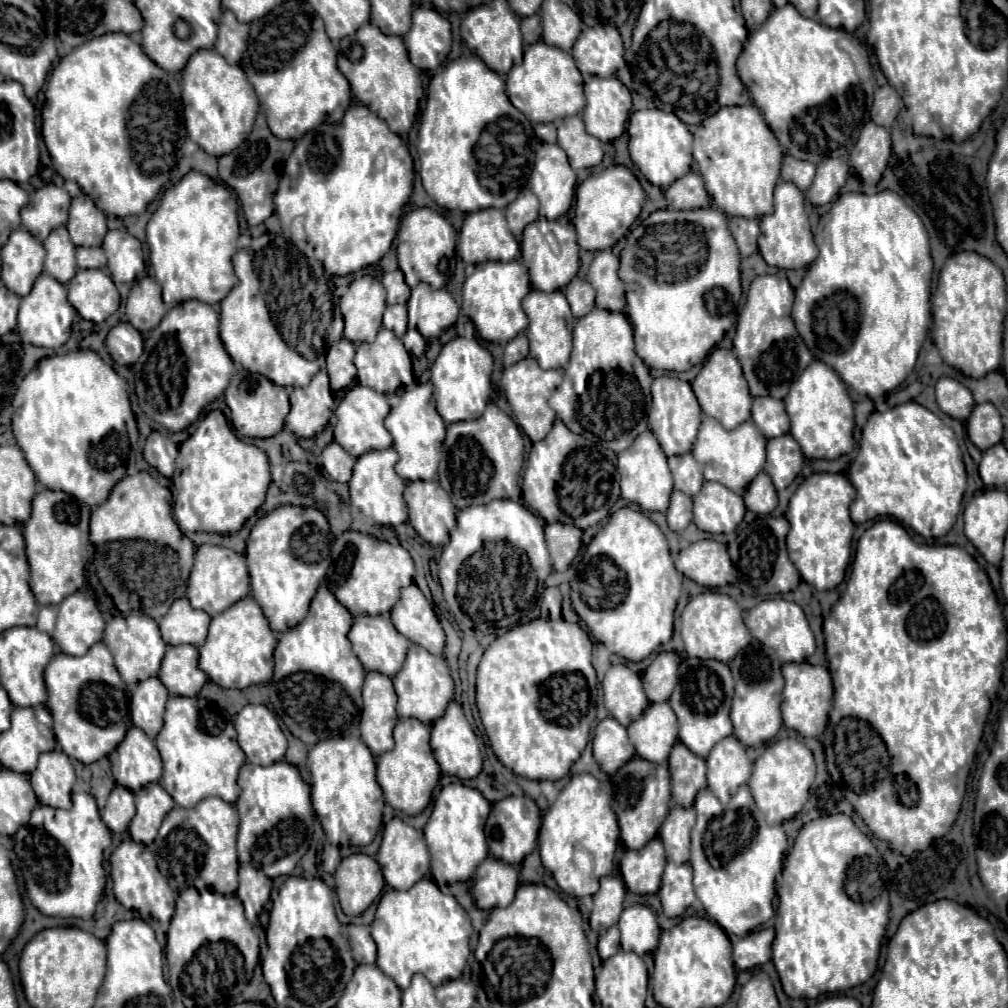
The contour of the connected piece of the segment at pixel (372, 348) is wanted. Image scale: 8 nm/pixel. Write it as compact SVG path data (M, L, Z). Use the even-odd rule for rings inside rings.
M380 329L376 341L360 343L356 349L354 365L358 369L358 381L380 393L394 393L396 389L414 385L411 355L404 349L402 341L390 333L390 329Z

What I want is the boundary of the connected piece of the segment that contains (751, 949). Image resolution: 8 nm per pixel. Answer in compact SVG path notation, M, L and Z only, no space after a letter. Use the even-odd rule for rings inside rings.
M764 927L752 931L746 937L740 937L734 943L734 965L738 969L752 969L756 965L768 963L772 957L772 941L774 941L772 927Z

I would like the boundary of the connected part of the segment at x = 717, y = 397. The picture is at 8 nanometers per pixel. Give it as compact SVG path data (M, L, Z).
M714 349L706 361L702 371L692 381L692 389L698 397L698 403L702 411L714 419L718 419L726 429L736 429L740 423L750 419L750 405L752 397L748 401L748 385L742 375L742 367L738 365L738 359L728 349Z

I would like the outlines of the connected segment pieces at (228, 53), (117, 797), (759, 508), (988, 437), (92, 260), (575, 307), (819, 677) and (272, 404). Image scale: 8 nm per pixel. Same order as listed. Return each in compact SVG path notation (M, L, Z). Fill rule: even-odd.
M224 11L222 21L218 25L218 41L214 49L228 61L228 63L238 63L244 49L246 49L246 39L248 39L248 25L240 23L234 13Z
M116 785L108 797L104 811L102 811L102 819L106 821L108 829L114 833L126 831L134 813L136 813L136 807L134 807L132 791L122 785Z
M764 471L758 473L758 477L754 477L754 481L748 485L744 493L744 503L746 503L746 509L756 515L766 515L776 509L778 505L776 489Z
M980 403L972 409L972 415L966 421L970 441L980 449L988 449L1002 439L1002 421L1000 413L992 403Z
M76 247L76 261L80 269L104 269L106 267L106 255L100 247Z
M574 277L574 281L570 281L570 285L566 285L564 295L570 303L574 317L582 317L582 315L590 313L590 309L594 309L596 293L594 293L594 287L586 279Z
M786 663L782 667L782 677L786 681L784 693L782 693L782 719L784 725L790 729L796 729L804 737L816 737L824 731L828 721L828 711L832 707L832 679L830 671L822 665L810 665L810 663Z
M238 371L230 379L228 389L224 391L224 399L226 399L226 405L232 411L232 425L234 425L236 433L242 435L242 437L264 439L264 437L276 435L282 429L284 417L290 409L288 393L286 393L284 387L274 385L264 375L256 375L256 373L250 373L250 371Z

